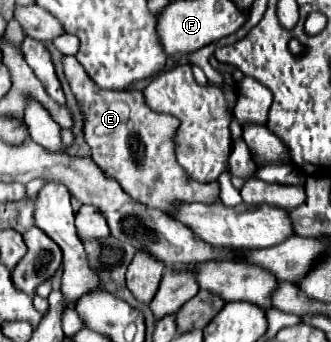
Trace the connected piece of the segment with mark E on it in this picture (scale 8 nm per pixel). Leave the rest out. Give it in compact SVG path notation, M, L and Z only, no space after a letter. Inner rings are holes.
M62 55L62 65L70 89L84 115L84 139L92 149L92 161L108 175L114 177L126 193L136 201L166 211L172 201L200 201L216 203L220 195L218 183L198 183L186 175L176 163L172 137L178 127L178 119L154 113L146 107L138 89L128 91L104 91L84 71L74 55Z

